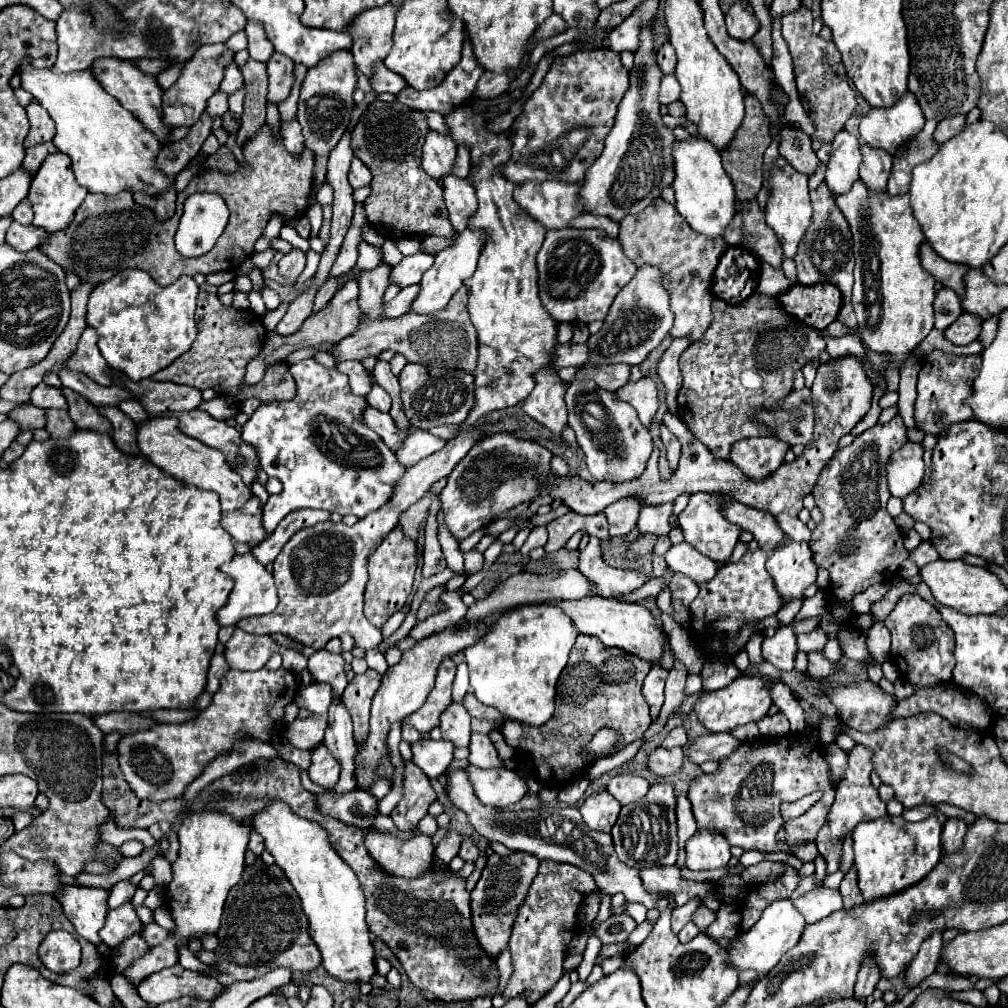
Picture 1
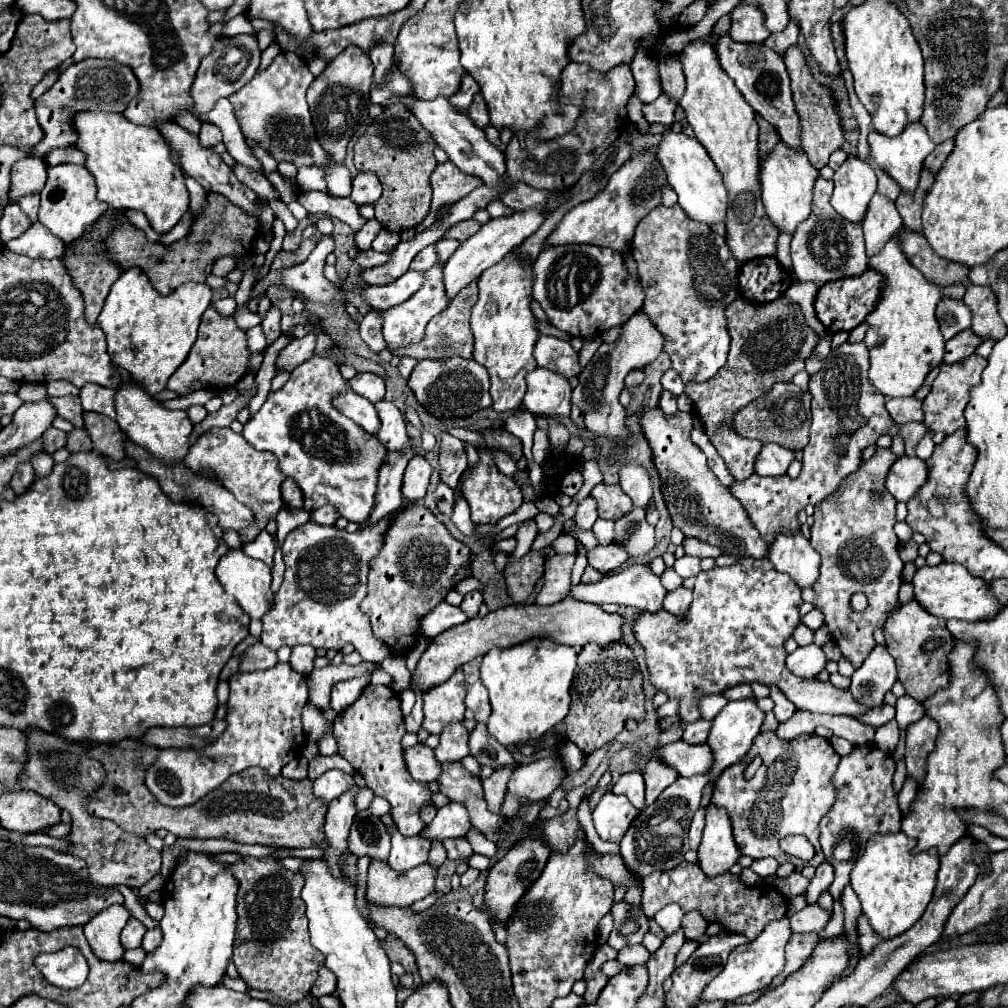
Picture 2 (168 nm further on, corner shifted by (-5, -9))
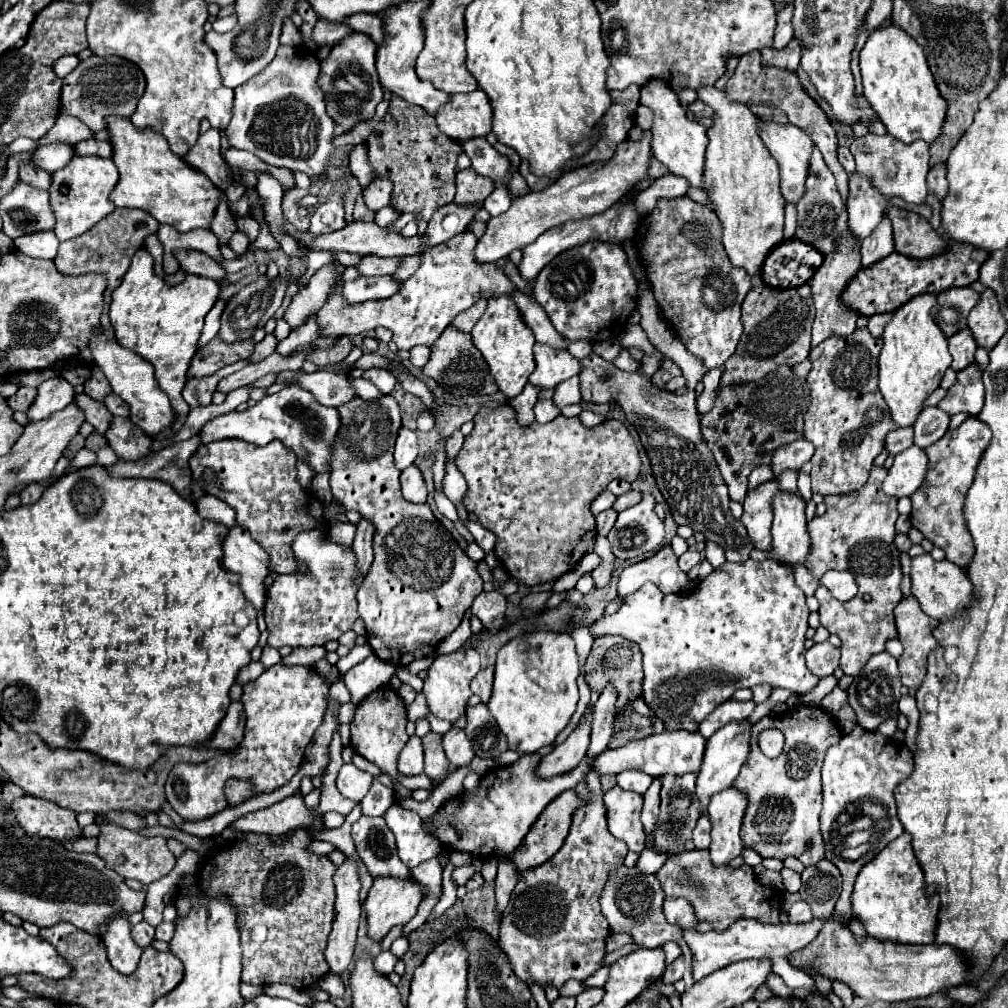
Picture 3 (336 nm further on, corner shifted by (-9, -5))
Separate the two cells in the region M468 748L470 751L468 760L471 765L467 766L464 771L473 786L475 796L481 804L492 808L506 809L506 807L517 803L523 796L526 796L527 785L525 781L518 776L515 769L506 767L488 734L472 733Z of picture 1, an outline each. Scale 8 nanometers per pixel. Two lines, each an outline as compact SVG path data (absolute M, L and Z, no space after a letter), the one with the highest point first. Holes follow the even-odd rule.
M472 733L468 748L468 760L472 766L485 770L506 767L488 734Z
M470 765L464 771L475 796L485 806L506 809L526 796L527 785L515 769L501 767L485 770Z

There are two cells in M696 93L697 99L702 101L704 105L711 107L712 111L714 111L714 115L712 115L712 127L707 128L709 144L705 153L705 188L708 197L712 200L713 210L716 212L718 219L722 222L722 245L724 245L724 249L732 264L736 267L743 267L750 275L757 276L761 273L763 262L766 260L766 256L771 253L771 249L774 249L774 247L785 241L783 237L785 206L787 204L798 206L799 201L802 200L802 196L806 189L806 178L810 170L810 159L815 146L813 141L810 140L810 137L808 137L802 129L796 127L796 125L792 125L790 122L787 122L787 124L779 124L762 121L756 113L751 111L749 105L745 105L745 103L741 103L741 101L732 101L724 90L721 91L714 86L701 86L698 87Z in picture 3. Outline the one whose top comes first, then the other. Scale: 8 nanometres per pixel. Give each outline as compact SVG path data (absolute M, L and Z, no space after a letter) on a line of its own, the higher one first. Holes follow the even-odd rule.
M701 86L696 90L697 99L702 101L704 105L708 105L711 107L712 111L714 111L714 115L712 115L712 127L707 128L707 136L709 139L709 144L707 146L707 150L705 153L705 188L708 193L708 197L712 200L713 210L716 212L716 216L722 222L722 245L724 245L724 249L728 254L728 258L736 267L743 267L744 270L750 275L757 276L761 273L761 268L763 262L766 260L766 256L771 253L771 249L774 249L780 243L785 241L783 237L783 226L785 220L785 206L787 205L786 200L784 200L784 196L782 196L780 187L779 187L779 166L778 162L773 159L768 149L762 142L762 138L760 137L761 130L761 118L751 111L749 105L745 105L745 103L741 103L741 101L732 101L729 96L726 95L726 92L717 89L714 86Z
M761 122L760 137L762 142L772 155L773 159L778 162L779 166L779 187L787 204L798 206L806 189L806 178L810 170L810 159L813 148L815 147L810 137L790 122L779 124L773 122Z

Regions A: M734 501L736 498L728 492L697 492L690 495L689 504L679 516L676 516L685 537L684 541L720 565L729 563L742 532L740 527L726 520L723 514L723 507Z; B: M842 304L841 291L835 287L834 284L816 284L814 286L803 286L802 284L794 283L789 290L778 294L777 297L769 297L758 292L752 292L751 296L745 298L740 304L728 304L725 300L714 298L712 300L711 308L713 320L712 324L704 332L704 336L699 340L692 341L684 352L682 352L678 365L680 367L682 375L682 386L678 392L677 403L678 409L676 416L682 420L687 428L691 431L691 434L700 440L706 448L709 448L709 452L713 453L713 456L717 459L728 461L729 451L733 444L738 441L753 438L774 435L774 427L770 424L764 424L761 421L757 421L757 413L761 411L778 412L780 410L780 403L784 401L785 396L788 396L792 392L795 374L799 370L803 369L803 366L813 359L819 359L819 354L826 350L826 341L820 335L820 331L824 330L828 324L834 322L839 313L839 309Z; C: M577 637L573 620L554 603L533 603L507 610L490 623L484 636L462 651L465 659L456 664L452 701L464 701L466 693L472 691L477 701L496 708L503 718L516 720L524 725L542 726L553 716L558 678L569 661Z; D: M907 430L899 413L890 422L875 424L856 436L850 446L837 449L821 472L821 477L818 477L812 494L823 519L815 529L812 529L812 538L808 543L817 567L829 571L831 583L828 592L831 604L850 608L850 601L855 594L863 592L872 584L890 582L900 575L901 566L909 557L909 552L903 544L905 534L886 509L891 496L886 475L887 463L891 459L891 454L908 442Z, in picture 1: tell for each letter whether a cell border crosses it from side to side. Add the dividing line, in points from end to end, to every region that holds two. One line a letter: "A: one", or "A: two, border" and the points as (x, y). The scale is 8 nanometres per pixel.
A: one
B: two, border (775, 297), (774, 300), (785, 312), (819, 331)
C: two, border (464, 660), (469, 674), (470, 690)
D: one

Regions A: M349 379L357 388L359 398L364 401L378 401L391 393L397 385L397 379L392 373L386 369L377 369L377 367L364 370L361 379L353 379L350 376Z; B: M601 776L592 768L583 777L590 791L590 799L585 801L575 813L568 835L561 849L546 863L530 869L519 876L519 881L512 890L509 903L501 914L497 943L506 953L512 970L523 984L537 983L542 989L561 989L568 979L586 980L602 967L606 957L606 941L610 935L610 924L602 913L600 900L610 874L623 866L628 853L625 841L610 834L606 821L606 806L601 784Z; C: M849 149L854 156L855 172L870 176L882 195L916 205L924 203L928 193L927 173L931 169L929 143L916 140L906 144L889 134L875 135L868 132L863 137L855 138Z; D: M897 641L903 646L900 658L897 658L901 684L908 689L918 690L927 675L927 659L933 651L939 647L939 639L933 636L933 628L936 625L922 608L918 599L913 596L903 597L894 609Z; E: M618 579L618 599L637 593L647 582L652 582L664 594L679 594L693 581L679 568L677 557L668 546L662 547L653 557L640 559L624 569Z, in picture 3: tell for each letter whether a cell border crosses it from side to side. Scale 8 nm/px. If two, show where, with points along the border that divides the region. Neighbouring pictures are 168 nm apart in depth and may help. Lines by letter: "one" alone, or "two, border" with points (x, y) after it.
A: two, border (362, 378), (372, 382), (385, 394)
B: one
C: one
D: one
E: one

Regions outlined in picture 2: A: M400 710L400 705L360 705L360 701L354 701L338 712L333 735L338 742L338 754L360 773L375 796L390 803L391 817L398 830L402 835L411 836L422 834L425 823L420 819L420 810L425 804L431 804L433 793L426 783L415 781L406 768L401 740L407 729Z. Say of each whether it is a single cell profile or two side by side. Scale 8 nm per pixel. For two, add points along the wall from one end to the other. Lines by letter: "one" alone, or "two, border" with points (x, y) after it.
A: one

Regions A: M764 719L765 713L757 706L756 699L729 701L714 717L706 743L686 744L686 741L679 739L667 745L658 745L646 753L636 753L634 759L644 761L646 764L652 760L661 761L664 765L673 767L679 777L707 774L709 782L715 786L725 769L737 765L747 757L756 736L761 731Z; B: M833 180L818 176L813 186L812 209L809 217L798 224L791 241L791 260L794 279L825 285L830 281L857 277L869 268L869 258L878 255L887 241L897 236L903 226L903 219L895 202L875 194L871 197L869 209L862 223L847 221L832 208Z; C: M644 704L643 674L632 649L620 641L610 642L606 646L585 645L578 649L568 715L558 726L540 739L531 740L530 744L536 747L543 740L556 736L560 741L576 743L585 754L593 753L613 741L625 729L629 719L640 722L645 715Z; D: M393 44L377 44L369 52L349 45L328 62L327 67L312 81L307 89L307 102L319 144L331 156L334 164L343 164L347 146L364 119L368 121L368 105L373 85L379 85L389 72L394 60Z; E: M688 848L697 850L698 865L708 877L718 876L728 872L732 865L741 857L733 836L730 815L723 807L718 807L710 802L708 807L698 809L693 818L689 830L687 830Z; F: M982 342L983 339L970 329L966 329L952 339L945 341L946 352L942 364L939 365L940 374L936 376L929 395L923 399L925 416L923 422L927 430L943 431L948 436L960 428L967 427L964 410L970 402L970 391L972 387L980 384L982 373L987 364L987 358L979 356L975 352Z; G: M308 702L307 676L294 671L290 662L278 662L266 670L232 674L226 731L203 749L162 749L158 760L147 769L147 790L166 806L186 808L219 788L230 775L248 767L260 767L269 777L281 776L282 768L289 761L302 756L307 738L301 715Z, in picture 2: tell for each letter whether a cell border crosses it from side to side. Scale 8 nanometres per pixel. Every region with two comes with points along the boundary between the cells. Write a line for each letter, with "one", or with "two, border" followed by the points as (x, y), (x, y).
A: two, border (706, 743), (712, 757), (711, 764), (706, 771), (707, 773)
B: two, border (861, 223), (864, 251), (869, 257)
C: one
D: two, border (369, 52), (368, 55), (373, 71), (373, 84)
E: two, border (705, 809), (704, 828), (697, 850)
F: two, border (975, 352), (957, 362), (942, 362)
G: one

